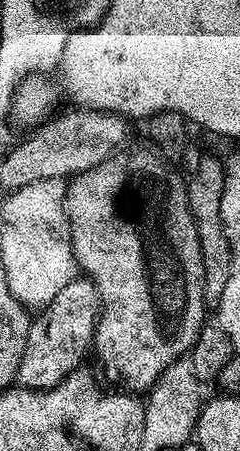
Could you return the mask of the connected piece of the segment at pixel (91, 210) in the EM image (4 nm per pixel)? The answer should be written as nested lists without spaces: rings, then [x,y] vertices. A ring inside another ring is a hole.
[[[119,148],[99,164],[74,175],[66,183],[67,199],[62,199],[63,211],[67,214],[67,225],[71,228],[71,251],[75,254],[75,265],[90,282],[95,285],[95,291],[99,294],[99,319],[95,323],[95,335],[93,337],[93,354],[99,357],[103,370],[111,382],[120,382],[122,389],[127,392],[150,391],[158,382],[159,377],[179,358],[184,357],[190,351],[191,346],[197,340],[200,330],[205,325],[203,313],[203,261],[201,260],[201,248],[199,237],[195,227],[195,219],[191,217],[191,210],[187,207],[187,187],[184,179],[178,178],[170,165],[163,161],[154,149],[125,150]]]

